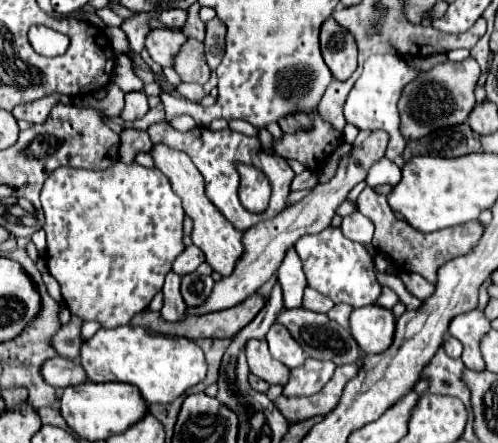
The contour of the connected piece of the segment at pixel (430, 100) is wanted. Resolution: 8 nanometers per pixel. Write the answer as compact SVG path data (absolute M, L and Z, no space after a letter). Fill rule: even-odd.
M467 57L461 63L445 61L429 71L423 71L413 83L405 85L399 99L401 115L401 135L405 141L417 141L441 127L453 127L467 121L469 113L475 107L475 83L479 79L479 65L473 57Z

